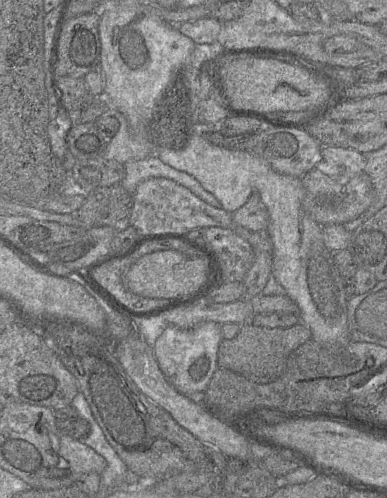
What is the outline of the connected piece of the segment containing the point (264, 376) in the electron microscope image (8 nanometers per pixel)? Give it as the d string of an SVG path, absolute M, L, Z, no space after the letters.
M251 322L240 325L240 331L235 338L221 341L218 366L260 383L268 383L278 378L292 352L312 338L310 329L301 322L289 328L265 328Z

